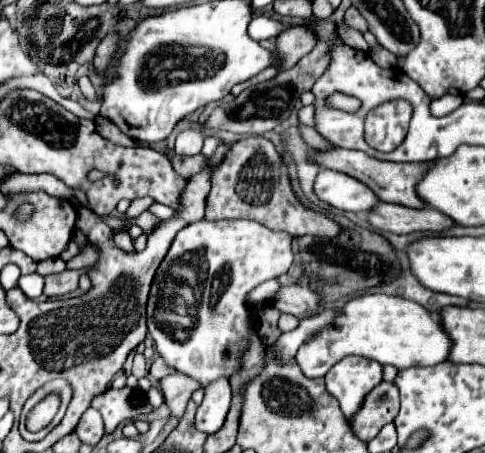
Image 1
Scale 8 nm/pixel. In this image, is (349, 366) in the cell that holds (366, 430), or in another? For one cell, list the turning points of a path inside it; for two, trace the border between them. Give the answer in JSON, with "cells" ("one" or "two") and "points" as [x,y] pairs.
{"cells":"two","points":[[347,420],[350,420],[358,412],[358,409],[361,409],[366,395],[383,380]]}

